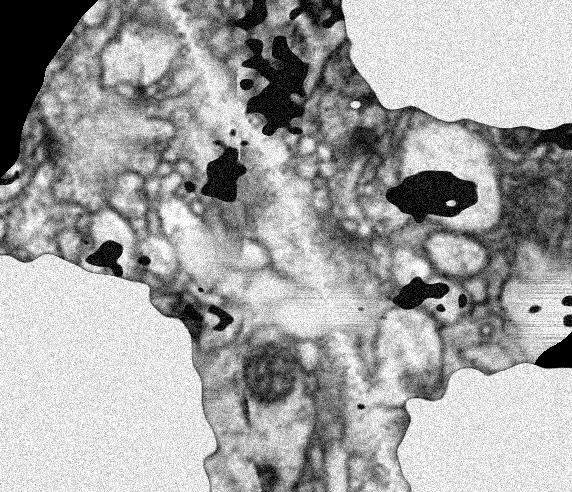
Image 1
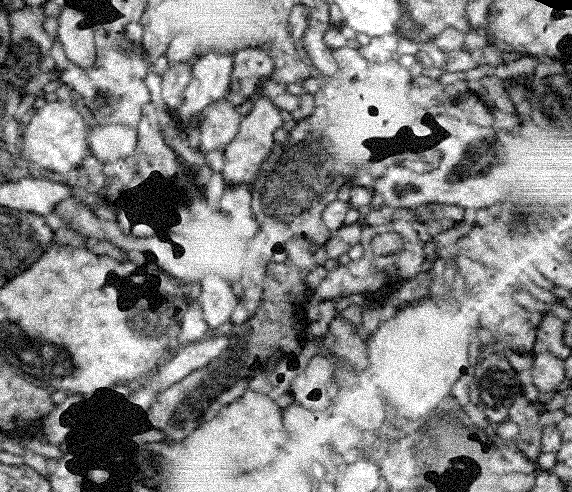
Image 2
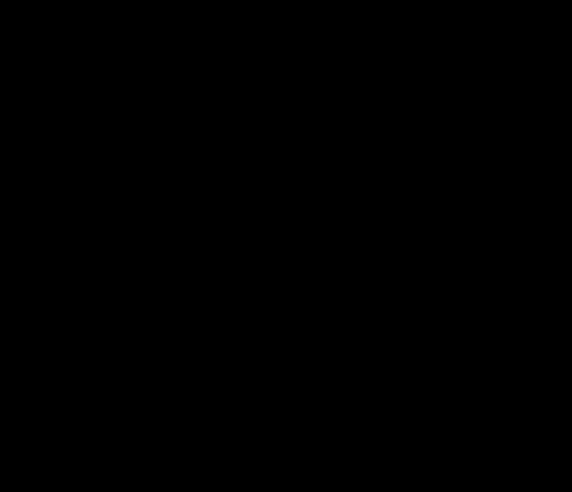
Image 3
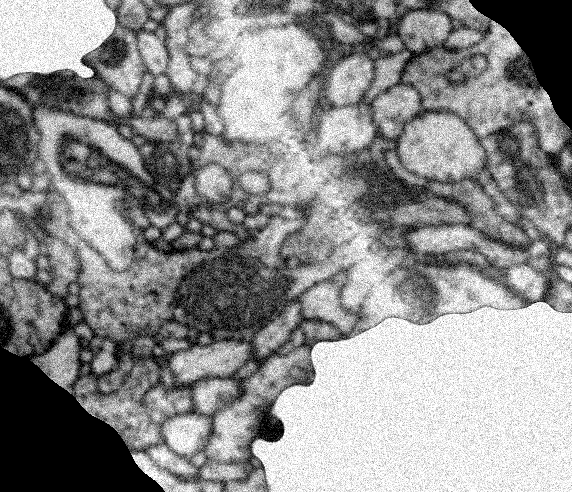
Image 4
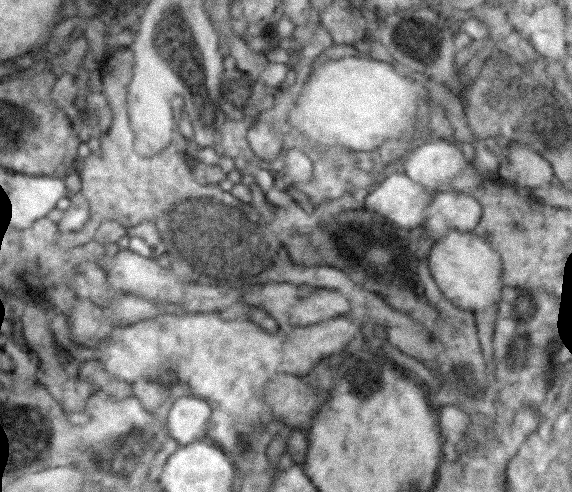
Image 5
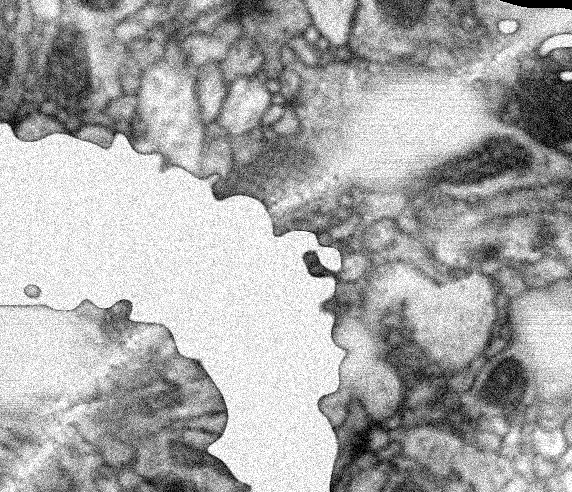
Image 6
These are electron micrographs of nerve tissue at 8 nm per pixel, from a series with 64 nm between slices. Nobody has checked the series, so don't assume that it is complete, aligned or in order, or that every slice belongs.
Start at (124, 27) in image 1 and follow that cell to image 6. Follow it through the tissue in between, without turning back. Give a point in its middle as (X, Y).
(333, 9)

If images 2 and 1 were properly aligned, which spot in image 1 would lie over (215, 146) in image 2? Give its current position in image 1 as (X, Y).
(167, 266)

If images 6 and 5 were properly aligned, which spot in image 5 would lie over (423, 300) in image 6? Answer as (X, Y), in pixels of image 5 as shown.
(342, 130)

